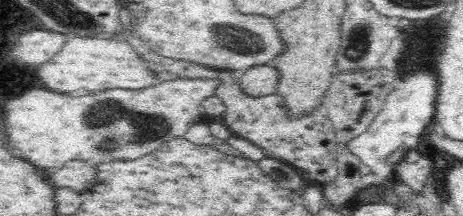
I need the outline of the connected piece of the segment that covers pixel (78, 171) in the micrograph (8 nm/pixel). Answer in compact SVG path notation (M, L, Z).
M68 161L64 167L48 175L48 183L56 189L67 187L72 193L82 193L84 189L91 189L95 184L94 169L80 161Z

